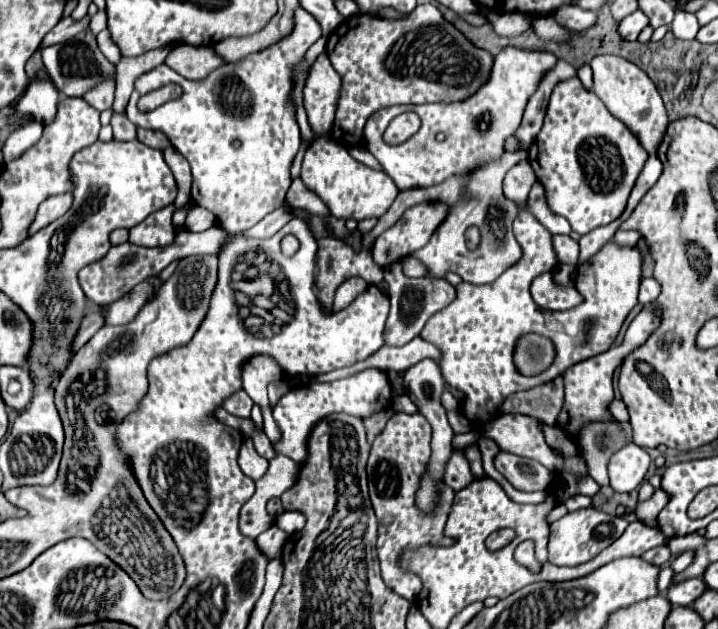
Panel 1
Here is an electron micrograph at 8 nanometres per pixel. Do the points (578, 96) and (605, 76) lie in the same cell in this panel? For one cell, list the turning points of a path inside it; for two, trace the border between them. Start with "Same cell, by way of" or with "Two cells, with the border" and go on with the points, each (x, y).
Two cells, with the border (590, 64), (594, 80), (592, 91), (603, 101), (603, 104), (607, 106), (609, 112), (615, 118), (618, 118), (629, 127)

